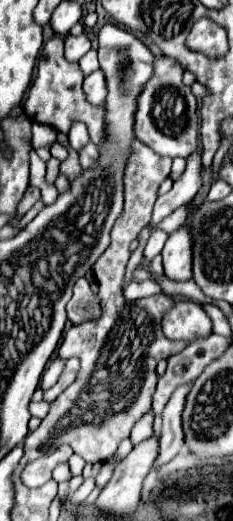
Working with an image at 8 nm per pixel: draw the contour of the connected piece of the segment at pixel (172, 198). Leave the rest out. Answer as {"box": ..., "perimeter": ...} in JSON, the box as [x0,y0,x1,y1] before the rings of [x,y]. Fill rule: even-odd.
{"box":[151,148,201,224],"perimeter":[[[197,148],[189,158],[187,158],[187,168],[185,172],[181,174],[179,180],[173,182],[173,188],[159,196],[157,202],[155,202],[155,208],[153,208],[153,218],[151,218],[151,224],[163,220],[167,214],[171,214],[175,208],[187,204],[193,200],[193,196],[199,192],[201,188],[201,148]]]}

